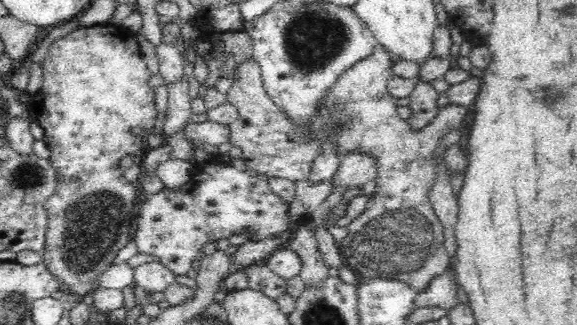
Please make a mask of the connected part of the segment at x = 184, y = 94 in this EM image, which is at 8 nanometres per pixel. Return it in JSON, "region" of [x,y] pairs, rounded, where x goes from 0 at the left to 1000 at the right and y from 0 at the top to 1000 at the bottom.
{"region":[[[321,231],[305,255],[288,265],[291,277],[291,342],[284,378],[284,425],[291,425],[324,388],[324,375],[334,357],[331,311],[328,302],[328,240]]]}

